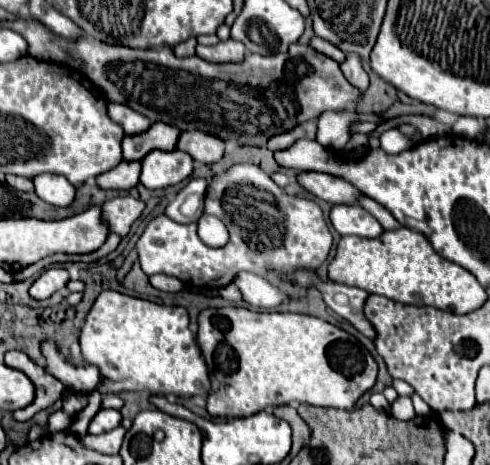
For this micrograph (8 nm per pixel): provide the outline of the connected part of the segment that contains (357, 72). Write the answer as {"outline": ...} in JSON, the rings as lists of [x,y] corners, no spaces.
{"outline":[[[352,54],[346,56],[346,60],[340,64],[340,68],[342,68],[342,72],[350,84],[356,84],[356,88],[360,88],[362,92],[368,88],[368,74],[362,68],[358,56],[352,56]]]}

